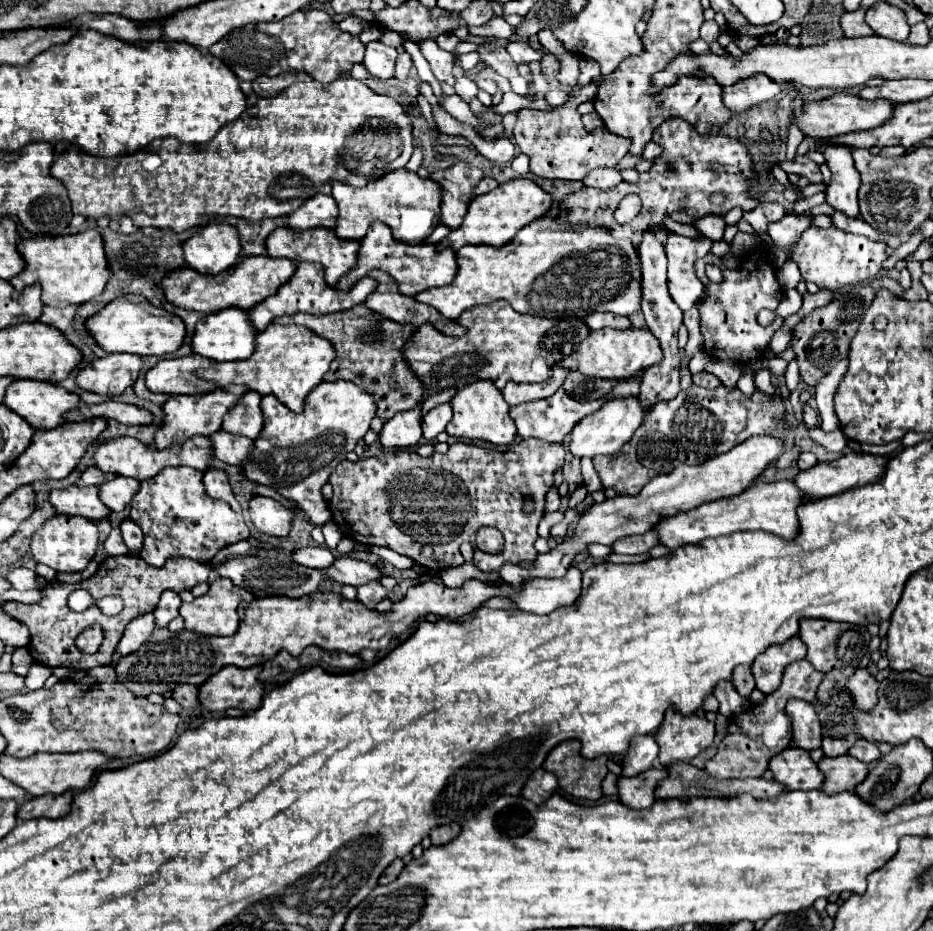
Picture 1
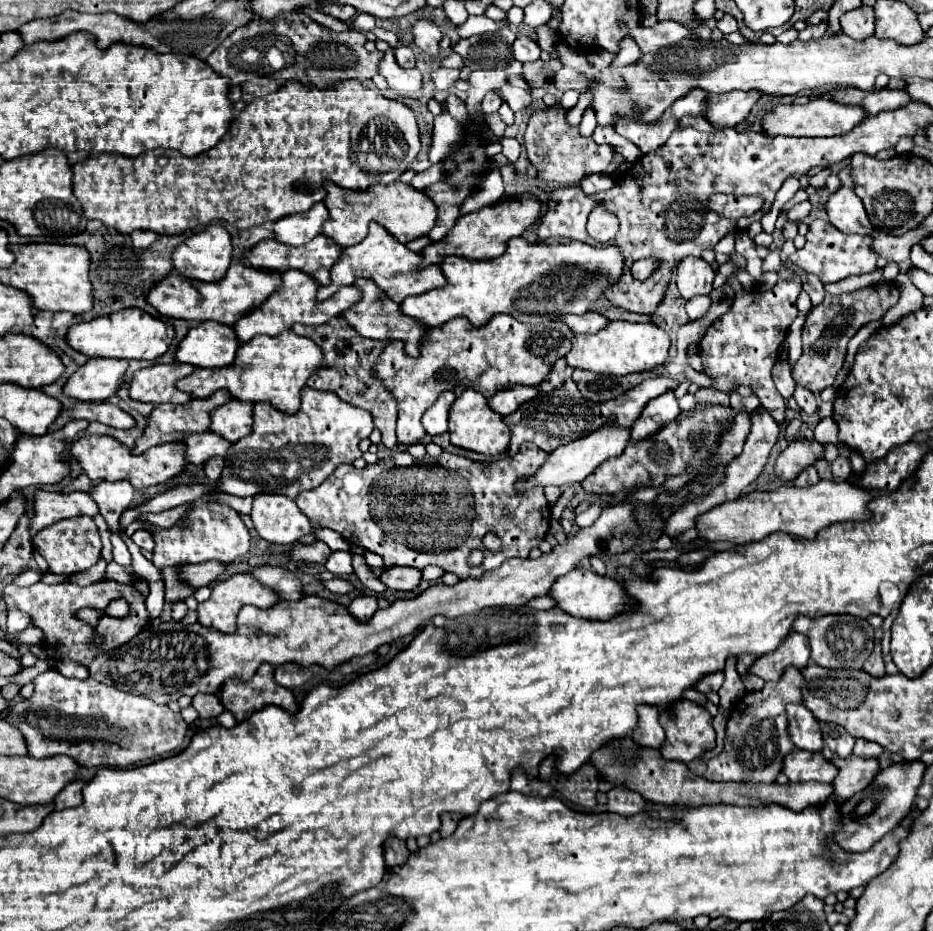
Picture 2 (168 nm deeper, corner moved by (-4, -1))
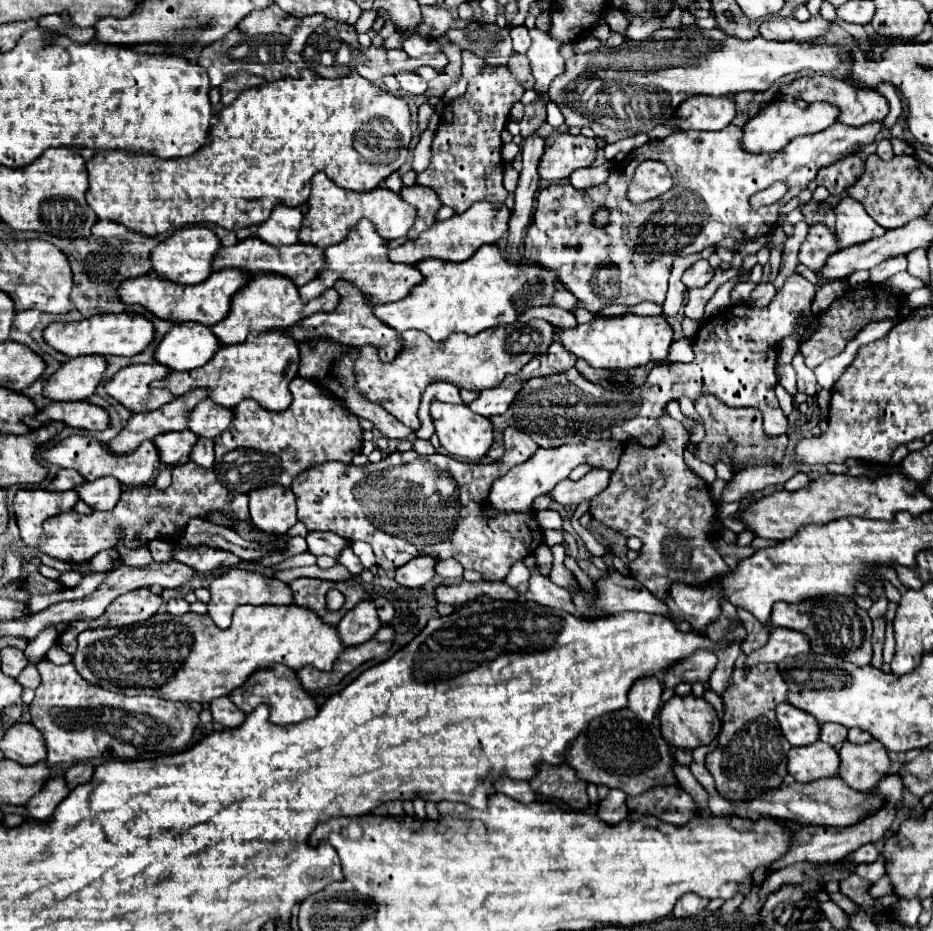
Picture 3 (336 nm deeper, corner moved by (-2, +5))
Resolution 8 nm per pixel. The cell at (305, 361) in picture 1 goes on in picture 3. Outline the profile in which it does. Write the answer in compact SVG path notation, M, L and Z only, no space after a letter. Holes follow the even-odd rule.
M252 331L244 343L220 347L210 363L196 371L196 387L206 387L208 397L224 407L236 407L236 403L250 397L268 411L284 411L292 403L288 383L298 375L298 363L298 345L288 339L288 331Z

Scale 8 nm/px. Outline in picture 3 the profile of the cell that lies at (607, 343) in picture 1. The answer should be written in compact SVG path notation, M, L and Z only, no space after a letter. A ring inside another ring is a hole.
M640 315L598 317L574 329L562 329L558 333L558 339L570 353L584 359L592 367L630 369L630 367L640 367L648 361L666 359L668 347L672 343L672 327L662 315L660 317L640 317Z

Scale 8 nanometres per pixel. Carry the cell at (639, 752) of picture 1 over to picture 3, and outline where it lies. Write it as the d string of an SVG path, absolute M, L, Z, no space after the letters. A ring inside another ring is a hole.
M648 677L648 679L638 679L632 687L632 691L628 693L628 707L630 711L642 719L642 721L654 721L656 711L660 707L660 693L662 687L658 683L656 677Z

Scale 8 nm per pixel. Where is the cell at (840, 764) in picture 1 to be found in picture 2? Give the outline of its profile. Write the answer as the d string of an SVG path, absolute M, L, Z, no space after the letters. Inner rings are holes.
M848 755L848 757L832 757L832 763L840 769L838 777L834 779L834 795L840 799L850 799L858 791L864 791L880 771L880 763L876 757L858 757L858 755Z

